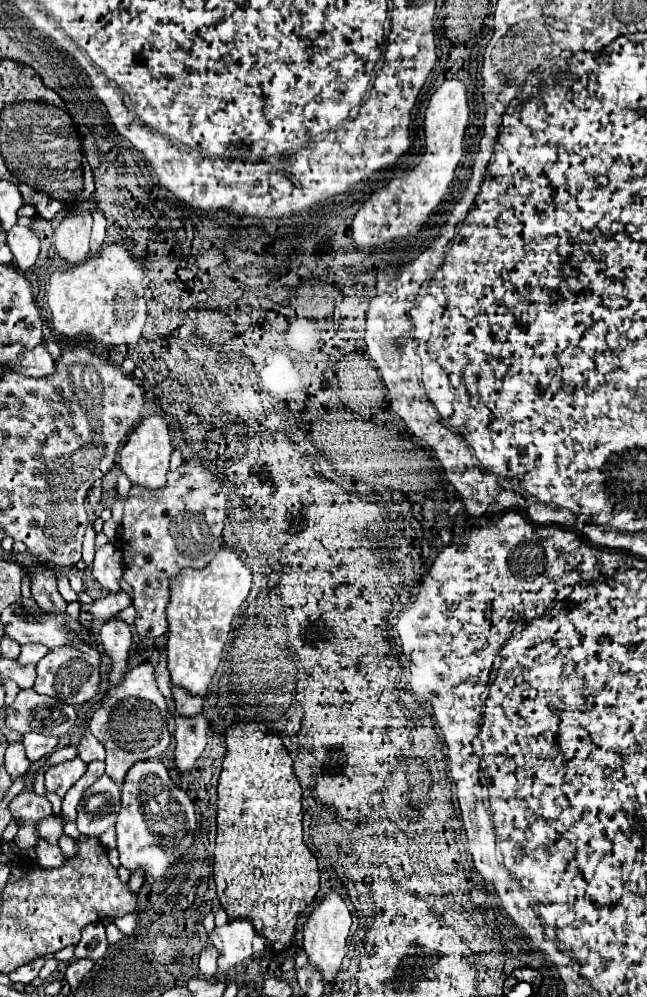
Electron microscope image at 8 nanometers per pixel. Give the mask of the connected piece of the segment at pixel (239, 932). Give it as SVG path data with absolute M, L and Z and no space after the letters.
M230 920L224 926L216 926L210 934L212 944L218 948L218 970L228 974L238 962L252 956L252 940L256 930L250 920Z

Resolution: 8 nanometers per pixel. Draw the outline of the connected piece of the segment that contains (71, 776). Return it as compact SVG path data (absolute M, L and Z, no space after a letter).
M80 758L62 762L52 766L46 772L46 790L56 792L60 798L64 798L64 794L70 790L70 786L86 772L86 762L82 762Z

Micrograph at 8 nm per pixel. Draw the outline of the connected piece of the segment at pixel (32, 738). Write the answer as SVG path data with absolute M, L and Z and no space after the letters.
M28 732L24 734L22 740L24 748L26 748L26 756L30 762L38 762L44 756L50 756L56 746L58 746L58 738L56 736L44 736L40 732Z

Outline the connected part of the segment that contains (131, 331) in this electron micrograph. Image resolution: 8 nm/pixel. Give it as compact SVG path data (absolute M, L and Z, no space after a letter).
M120 244L104 246L98 254L92 254L78 266L52 272L48 284L48 306L52 310L54 330L68 338L92 338L104 346L136 344L148 314L146 300L142 300L142 280L142 266Z

